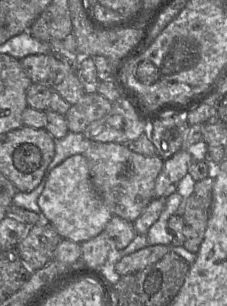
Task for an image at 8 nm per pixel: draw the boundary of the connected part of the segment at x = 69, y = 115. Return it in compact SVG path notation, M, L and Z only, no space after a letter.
M99 93L85 94L65 115L68 130L83 133L89 124L102 118L111 108L112 102Z

